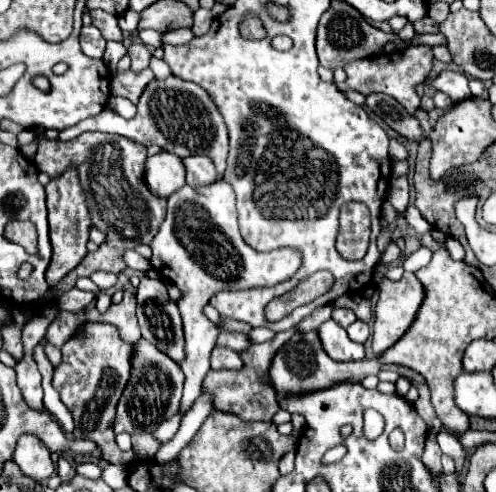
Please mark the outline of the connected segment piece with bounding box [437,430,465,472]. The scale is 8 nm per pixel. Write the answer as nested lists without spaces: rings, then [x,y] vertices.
[[[445,430],[437,432],[437,444],[441,446],[441,450],[449,456],[453,456],[457,460],[457,472],[461,472],[463,468],[463,462],[465,462],[465,452],[463,452],[463,446],[459,446],[459,442],[453,440],[453,436],[449,436]]]

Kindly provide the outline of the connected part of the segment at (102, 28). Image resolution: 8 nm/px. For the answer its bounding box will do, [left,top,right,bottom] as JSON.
[91,10,123,42]

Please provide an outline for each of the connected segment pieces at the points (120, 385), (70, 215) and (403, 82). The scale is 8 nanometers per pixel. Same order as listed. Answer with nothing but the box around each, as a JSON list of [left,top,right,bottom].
[[53,322,133,464],[45,168,91,286],[343,46,433,114]]

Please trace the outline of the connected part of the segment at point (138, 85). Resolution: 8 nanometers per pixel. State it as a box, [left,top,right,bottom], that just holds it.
[111,68,153,104]

